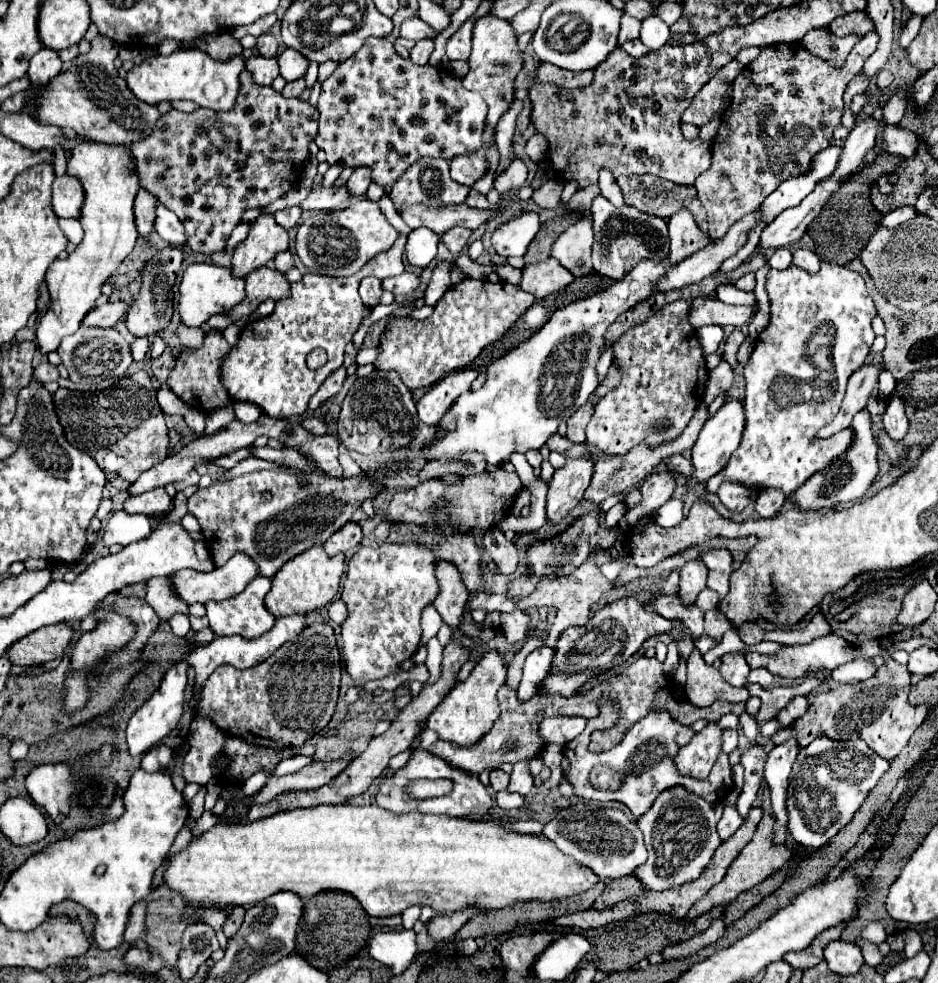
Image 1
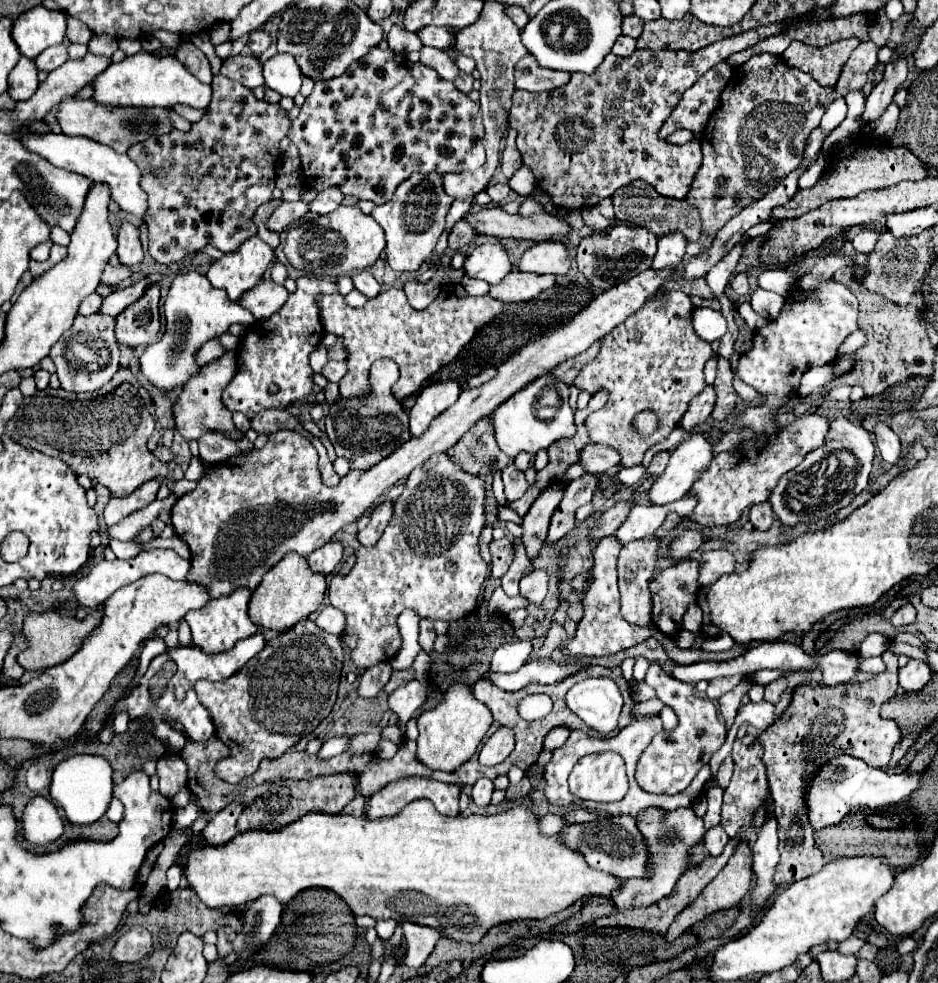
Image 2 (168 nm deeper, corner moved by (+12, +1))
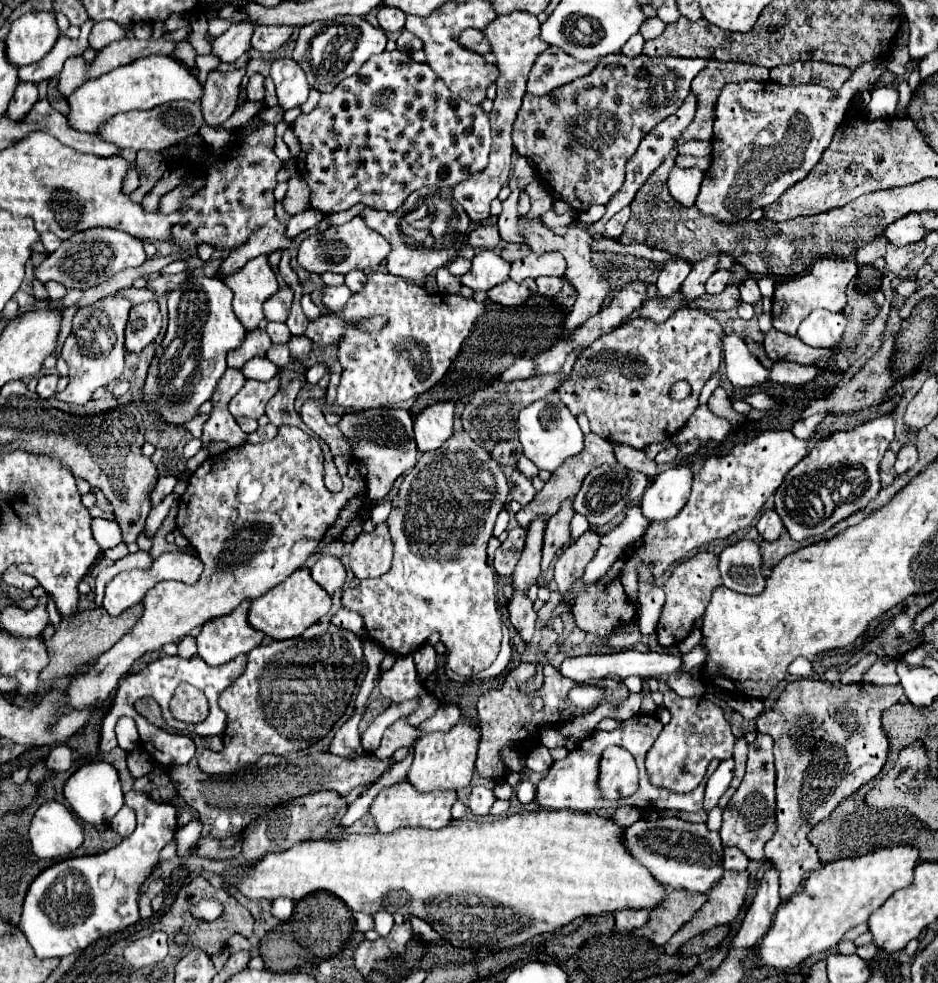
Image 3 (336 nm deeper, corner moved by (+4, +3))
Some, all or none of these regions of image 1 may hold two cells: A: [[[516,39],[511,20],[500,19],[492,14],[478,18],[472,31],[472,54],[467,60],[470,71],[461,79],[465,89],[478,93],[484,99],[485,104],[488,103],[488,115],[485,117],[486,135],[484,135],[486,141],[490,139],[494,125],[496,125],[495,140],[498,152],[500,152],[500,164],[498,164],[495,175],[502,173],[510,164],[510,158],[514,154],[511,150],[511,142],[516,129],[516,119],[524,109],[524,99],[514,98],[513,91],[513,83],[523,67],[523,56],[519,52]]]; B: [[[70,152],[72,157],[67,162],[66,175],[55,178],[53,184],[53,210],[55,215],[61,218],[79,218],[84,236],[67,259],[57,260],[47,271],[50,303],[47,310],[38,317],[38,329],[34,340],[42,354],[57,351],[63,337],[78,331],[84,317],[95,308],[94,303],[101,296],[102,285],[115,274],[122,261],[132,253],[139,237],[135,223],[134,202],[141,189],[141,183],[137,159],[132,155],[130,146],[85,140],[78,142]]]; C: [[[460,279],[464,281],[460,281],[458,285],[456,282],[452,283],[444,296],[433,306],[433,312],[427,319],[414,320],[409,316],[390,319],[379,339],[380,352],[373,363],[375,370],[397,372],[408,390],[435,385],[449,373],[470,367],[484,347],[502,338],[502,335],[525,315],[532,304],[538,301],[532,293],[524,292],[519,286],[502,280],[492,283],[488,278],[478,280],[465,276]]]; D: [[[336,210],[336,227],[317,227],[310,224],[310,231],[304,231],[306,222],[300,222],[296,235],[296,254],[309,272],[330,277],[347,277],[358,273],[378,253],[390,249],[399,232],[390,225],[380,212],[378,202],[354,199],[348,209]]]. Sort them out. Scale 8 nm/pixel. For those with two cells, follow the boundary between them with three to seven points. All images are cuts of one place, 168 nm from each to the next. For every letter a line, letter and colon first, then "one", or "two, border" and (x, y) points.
A: two, border (515, 98), (499, 117), (496, 125)
B: two, border (66, 174), (73, 176), (83, 191), (79, 217)
C: one
D: one

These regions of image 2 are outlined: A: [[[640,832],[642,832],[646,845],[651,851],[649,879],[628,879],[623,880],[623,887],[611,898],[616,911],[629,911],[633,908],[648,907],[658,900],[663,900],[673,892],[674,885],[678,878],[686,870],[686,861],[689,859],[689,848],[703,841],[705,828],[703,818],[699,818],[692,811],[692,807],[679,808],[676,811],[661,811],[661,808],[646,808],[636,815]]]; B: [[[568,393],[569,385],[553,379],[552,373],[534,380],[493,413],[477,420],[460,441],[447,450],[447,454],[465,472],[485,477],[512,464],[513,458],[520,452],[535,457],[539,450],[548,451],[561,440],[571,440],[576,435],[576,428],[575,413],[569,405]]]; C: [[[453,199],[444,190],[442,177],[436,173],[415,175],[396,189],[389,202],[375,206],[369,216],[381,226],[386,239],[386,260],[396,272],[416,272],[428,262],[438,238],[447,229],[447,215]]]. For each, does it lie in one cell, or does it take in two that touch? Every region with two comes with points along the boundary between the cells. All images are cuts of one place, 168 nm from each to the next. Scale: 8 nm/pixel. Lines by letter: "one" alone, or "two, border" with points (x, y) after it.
A: one
B: two, border (490, 414), (490, 423), (496, 443), (512, 459)
C: one

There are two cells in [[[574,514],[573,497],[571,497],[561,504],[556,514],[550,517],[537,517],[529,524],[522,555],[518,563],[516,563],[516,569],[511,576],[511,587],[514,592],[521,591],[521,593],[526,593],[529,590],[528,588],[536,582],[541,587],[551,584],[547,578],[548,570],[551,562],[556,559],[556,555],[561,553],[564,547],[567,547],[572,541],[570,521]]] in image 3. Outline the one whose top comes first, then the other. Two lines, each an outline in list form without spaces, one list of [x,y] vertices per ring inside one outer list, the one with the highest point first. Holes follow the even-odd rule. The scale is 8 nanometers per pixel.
[[[573,497],[568,498],[561,504],[560,508],[549,517],[544,534],[544,547],[542,549],[541,575],[539,576],[539,586],[547,586],[549,582],[547,575],[551,562],[556,559],[556,555],[563,551],[572,541],[571,520],[574,516]]]
[[[537,517],[527,528],[525,546],[511,576],[511,587],[514,592],[521,591],[521,593],[526,593],[531,585],[539,581],[545,527],[548,520],[549,517]]]

